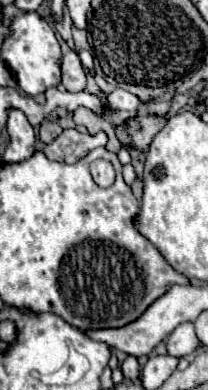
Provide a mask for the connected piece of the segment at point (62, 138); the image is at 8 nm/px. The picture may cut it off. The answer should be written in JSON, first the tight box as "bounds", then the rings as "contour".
{"bounds":[42,128,106,164],"contour":[[[68,128],[60,136],[56,136],[54,142],[46,144],[42,148],[42,152],[46,154],[48,160],[74,164],[98,146],[106,146],[106,134],[104,132],[98,132],[92,136],[88,132],[78,132],[74,128]]]}

